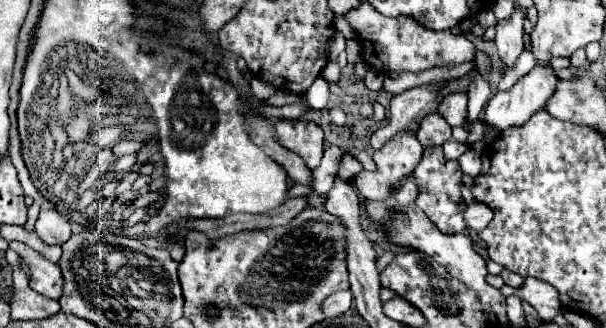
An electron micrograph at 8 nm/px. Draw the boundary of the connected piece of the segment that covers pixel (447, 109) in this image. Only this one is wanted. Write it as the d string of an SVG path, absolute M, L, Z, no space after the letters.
M448 94L444 98L444 104L440 104L438 108L438 114L444 116L444 120L450 124L450 126L464 126L464 120L466 120L466 104L468 104L468 98L466 94Z

